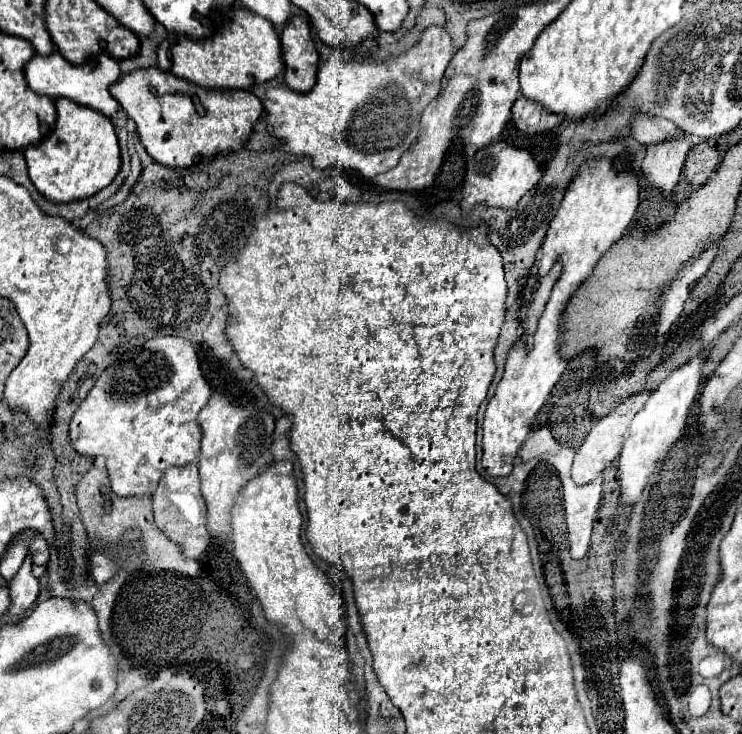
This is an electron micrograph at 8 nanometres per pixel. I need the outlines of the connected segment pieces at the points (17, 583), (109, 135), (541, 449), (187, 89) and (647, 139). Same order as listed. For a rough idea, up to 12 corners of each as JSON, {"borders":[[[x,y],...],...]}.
{"borders":[[[27,553],[9,581],[9,615],[27,613],[39,595]],[[57,101],[29,147],[29,179],[51,203],[93,197],[117,177],[111,121]],[[533,427],[519,457],[523,461],[557,453],[561,447],[549,427]],[[157,67],[111,95],[163,167],[245,147],[251,91],[209,91]],[[639,117],[633,137],[659,145],[681,137],[679,127],[663,117]]]}

